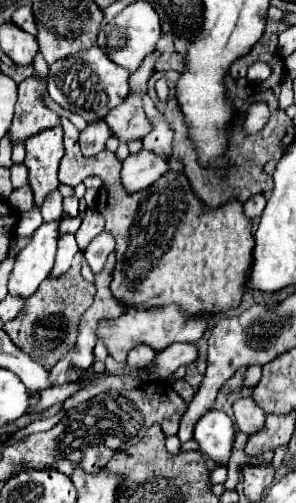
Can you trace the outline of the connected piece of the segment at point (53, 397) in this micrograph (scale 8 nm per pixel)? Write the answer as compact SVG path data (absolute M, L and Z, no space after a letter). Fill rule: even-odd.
M79 382L77 384L61 384L61 386L53 386L49 390L43 390L39 394L39 402L35 404L35 408L29 414L43 414L47 408L65 402L65 398L69 398L71 394L75 394L79 390Z

